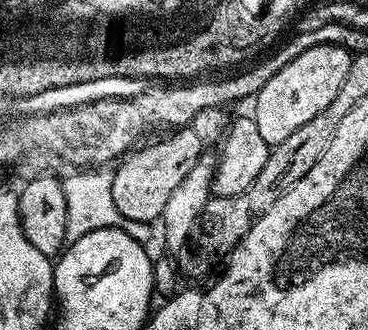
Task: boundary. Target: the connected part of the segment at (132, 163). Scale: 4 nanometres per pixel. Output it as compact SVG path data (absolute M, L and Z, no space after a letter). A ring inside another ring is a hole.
M177 128L170 138L161 138L150 146L142 145L124 155L123 160L116 163L112 171L114 178L113 194L115 206L125 222L156 223L167 208L167 200L171 200L171 192L183 184L183 178L195 168L195 164L203 157L201 150L205 142L197 128Z

